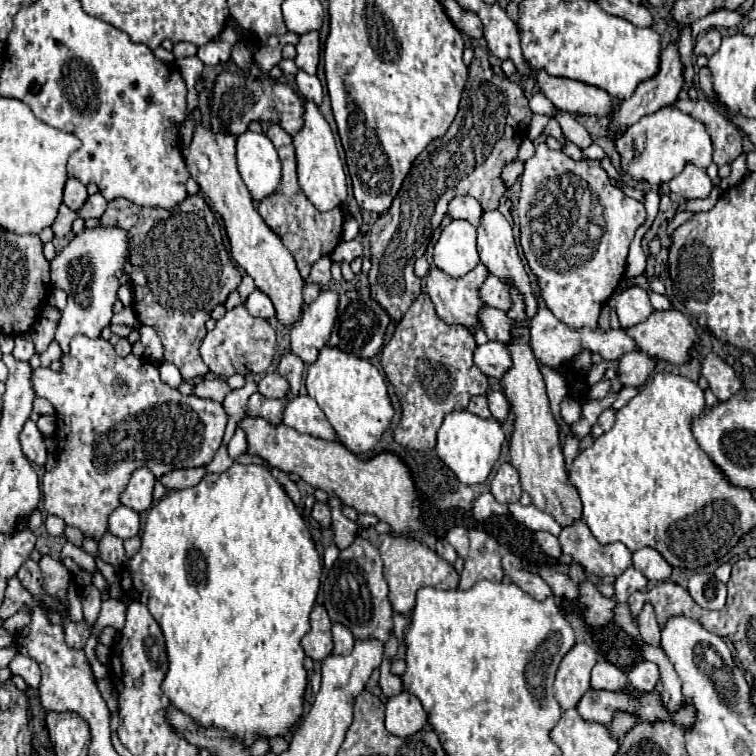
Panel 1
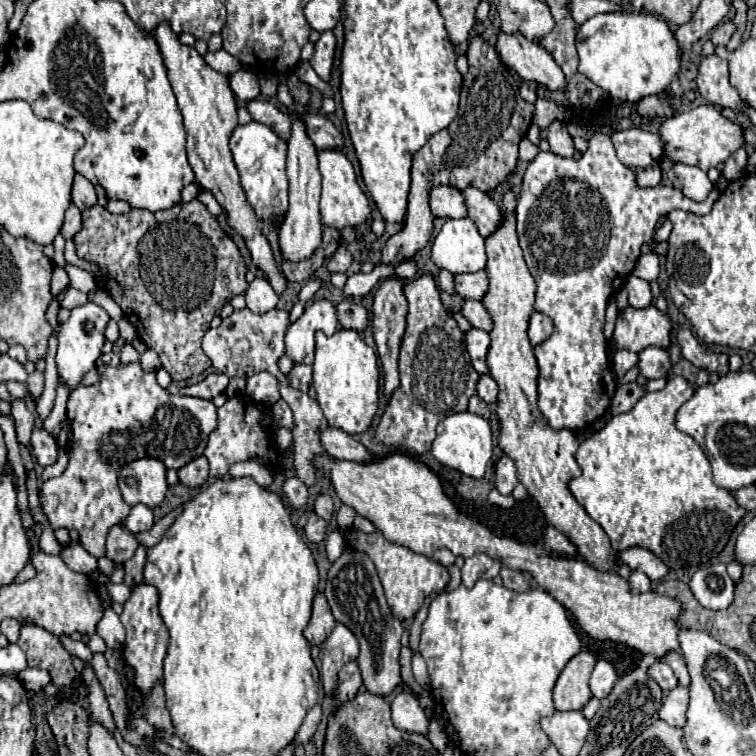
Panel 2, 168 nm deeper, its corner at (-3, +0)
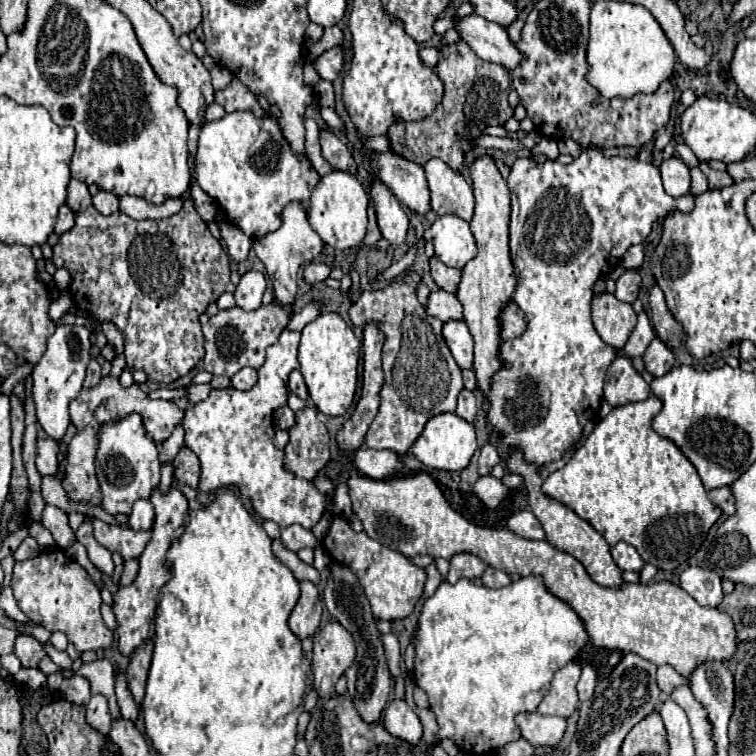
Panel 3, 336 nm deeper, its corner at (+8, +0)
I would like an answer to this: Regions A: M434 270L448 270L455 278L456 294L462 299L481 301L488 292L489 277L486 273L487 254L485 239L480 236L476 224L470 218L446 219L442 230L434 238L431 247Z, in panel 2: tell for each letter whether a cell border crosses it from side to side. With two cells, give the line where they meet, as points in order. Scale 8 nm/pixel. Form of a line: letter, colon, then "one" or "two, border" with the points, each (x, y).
A: two, border (484, 270), (479, 269), (473, 272), (457, 273), (454, 275)

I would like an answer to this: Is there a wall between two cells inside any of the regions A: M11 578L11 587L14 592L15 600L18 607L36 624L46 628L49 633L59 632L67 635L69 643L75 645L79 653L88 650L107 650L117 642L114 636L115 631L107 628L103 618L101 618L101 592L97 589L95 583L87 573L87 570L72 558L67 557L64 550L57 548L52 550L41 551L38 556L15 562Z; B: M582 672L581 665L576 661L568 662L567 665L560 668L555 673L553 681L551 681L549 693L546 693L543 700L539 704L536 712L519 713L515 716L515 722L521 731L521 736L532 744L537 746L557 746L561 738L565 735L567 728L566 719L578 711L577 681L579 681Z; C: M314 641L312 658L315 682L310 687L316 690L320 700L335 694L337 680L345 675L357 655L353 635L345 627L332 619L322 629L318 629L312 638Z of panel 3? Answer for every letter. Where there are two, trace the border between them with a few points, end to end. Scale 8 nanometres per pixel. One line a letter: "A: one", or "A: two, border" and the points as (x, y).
A: one
B: two, border (535, 713), (558, 715), (565, 719)
C: one

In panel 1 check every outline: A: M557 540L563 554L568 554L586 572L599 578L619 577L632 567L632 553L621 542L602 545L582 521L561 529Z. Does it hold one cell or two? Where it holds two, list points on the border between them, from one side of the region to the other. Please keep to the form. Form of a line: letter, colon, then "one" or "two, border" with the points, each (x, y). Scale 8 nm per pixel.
A: one

